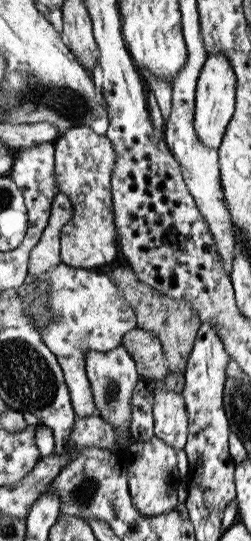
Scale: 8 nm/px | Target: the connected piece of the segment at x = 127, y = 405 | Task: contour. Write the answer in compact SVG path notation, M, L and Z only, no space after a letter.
M122 344L110 352L90 352L86 356L86 376L90 378L90 384L94 390L96 414L114 426L114 430L118 434L118 442L124 444L126 432L128 432L130 420L132 420L132 392L142 378L138 374L134 356L130 356L130 352Z

